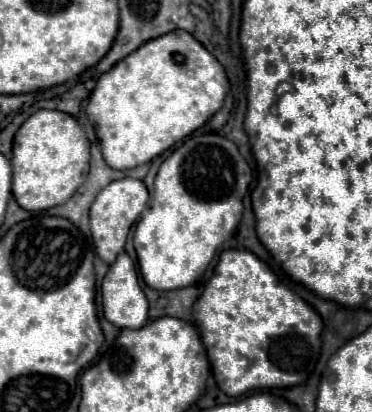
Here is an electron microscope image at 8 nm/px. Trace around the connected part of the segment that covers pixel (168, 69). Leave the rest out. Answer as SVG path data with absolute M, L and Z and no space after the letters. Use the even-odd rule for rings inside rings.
M172 31L144 43L106 71L90 95L86 113L96 127L102 155L108 165L112 169L132 169L148 163L156 155L162 155L166 149L174 147L178 141L202 127L222 107L228 89L230 83L224 67L190 33Z

